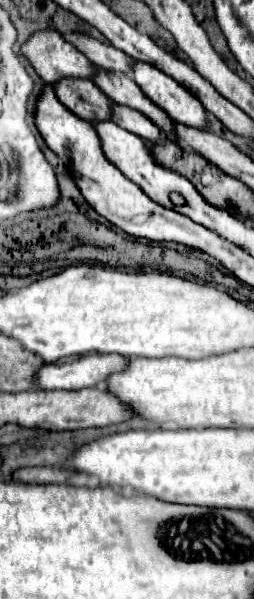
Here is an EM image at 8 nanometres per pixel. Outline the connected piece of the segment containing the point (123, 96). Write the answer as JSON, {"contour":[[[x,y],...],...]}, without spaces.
{"contour":[[[98,71],[98,75],[94,77],[94,83],[104,91],[104,95],[108,95],[114,103],[118,105],[126,105],[132,107],[136,111],[140,111],[142,115],[146,115],[152,123],[156,123],[160,127],[160,131],[174,143],[178,143],[178,135],[174,129],[174,121],[166,115],[166,111],[162,111],[154,101],[150,101],[142,89],[136,85],[136,81],[130,75],[108,75],[108,71]]]}

